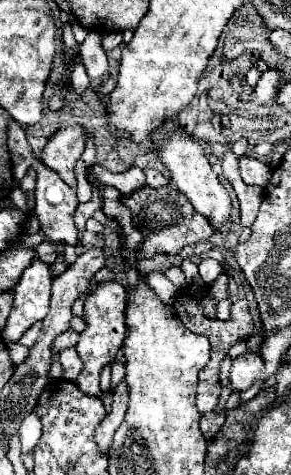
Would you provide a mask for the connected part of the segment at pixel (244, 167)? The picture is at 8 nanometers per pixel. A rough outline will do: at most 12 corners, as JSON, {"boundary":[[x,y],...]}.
{"boundary":[[239,158],[245,184],[265,188],[271,168],[257,158]]}

